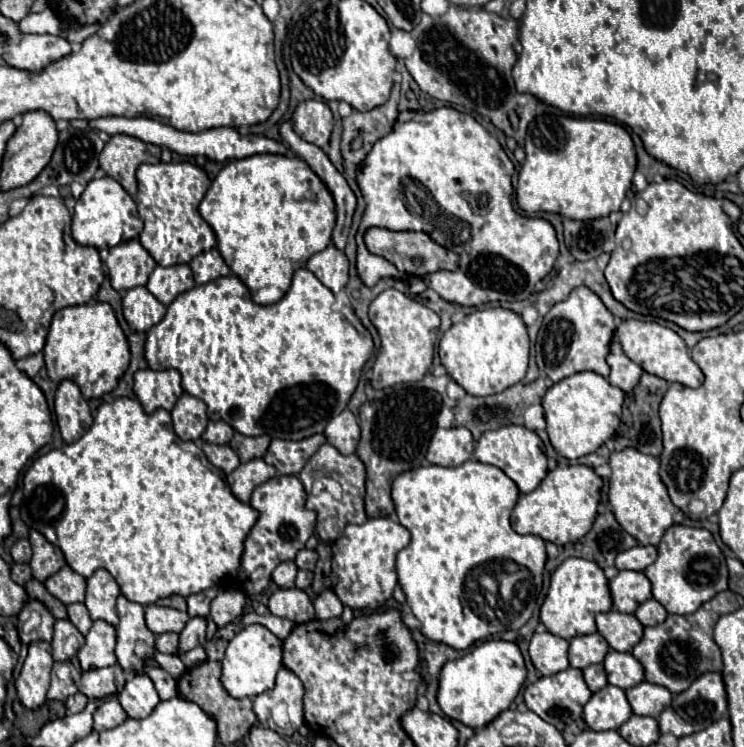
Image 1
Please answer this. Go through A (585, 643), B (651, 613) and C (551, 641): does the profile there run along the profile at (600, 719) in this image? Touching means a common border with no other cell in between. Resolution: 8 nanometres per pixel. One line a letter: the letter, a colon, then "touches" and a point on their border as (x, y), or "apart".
A: apart
B: apart
C: apart

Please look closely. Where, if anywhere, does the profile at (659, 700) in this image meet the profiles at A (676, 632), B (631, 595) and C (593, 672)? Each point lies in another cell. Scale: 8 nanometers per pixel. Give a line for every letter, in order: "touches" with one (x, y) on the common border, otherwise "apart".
A: touches (661, 686)
B: apart
C: apart

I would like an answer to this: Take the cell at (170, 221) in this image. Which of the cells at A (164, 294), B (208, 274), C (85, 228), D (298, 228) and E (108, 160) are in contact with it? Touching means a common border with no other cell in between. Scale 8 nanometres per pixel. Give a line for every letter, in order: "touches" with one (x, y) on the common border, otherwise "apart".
A: touches (172, 264)
B: touches (201, 252)
C: touches (139, 216)
D: touches (203, 217)
E: touches (135, 174)

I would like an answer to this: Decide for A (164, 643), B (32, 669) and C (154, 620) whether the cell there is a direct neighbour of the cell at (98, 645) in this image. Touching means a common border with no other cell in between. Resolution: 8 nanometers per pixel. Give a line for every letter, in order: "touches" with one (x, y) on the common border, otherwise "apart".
A: apart
B: apart
C: apart

